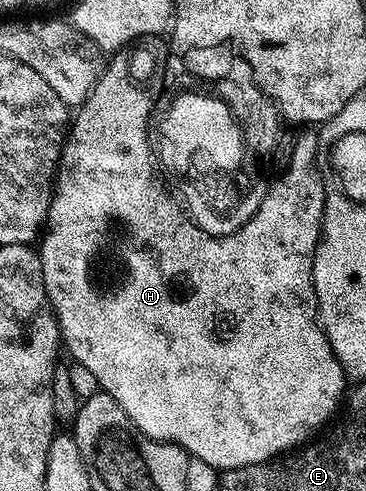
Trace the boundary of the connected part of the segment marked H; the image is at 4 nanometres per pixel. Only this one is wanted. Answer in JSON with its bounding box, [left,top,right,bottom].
[37,35,349,470]

